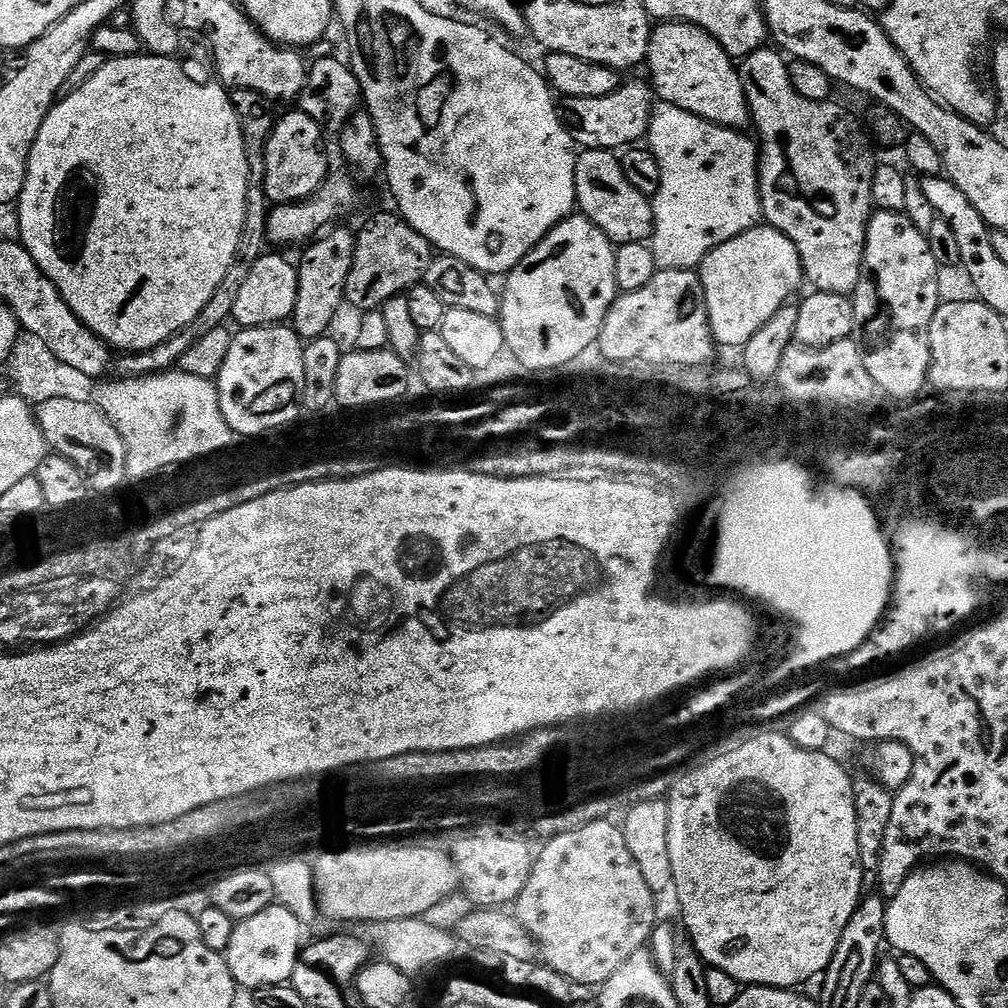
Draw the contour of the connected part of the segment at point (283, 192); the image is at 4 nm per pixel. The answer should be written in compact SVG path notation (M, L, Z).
M293 110L288 112L284 117L277 119L272 125L272 133L266 142L266 170L264 171L264 193L268 199L269 205L277 204L296 204L299 200L309 200L315 192L321 188L324 181L330 175L328 169L328 156L324 153L324 136L320 124L314 122L306 113Z

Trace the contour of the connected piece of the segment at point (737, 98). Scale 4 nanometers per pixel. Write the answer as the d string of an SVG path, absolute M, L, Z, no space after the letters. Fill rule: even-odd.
M657 23L653 27L652 37L648 42L647 68L649 74L652 75L651 87L663 103L678 106L698 118L709 120L723 128L744 130L749 127L748 103L746 94L742 90L739 67L734 63L732 57L726 54L726 50L722 50L722 46L718 46L718 42L714 42L714 38L710 38L710 34L706 34L706 30L693 24Z

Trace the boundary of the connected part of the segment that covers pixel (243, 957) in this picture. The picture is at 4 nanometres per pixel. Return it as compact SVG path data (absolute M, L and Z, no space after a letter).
M275 902L266 910L239 921L234 934L230 934L228 948L222 954L237 985L241 989L255 990L275 984L288 984L302 951L300 931L300 919Z

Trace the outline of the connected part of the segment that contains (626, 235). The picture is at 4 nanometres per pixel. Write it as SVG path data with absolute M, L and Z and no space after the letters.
M603 148L581 151L576 158L574 182L579 211L587 220L594 222L594 226L598 226L598 230L602 230L613 245L651 241L654 226L652 201L630 186L626 174L622 174L620 158L615 151Z

